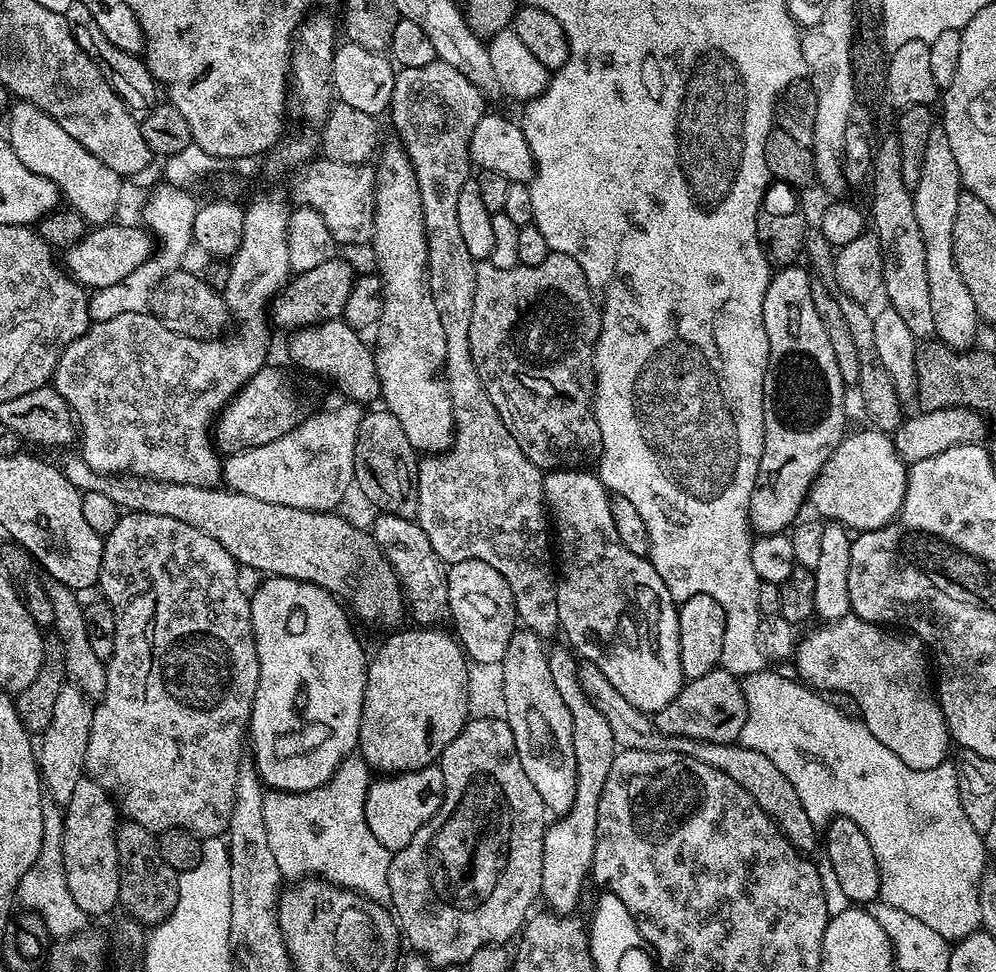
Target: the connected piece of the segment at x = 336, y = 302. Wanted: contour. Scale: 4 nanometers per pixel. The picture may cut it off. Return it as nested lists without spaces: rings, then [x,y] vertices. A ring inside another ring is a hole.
[[[339,258],[322,262],[322,266],[314,266],[314,270],[293,275],[270,302],[271,323],[275,327],[277,324],[280,328],[295,330],[343,317],[353,279],[354,271],[352,272],[351,266]]]

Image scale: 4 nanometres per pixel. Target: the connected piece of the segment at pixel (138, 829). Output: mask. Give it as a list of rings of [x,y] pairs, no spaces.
[[[125,819],[116,829],[116,853],[120,859],[120,902],[131,919],[145,926],[161,924],[178,902],[180,878],[162,858],[156,845],[157,837],[138,822]]]

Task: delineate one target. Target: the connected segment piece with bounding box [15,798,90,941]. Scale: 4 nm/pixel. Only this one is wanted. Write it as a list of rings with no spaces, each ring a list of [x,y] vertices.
[[[44,798],[41,802],[42,812],[42,844],[38,850],[38,858],[34,858],[34,866],[22,874],[20,883],[16,885],[15,899],[21,909],[33,912],[46,926],[49,937],[53,941],[67,940],[77,932],[87,929],[90,923],[88,913],[74,902],[74,894],[70,894],[70,886],[66,886],[66,870],[64,869],[64,812],[54,801]]]

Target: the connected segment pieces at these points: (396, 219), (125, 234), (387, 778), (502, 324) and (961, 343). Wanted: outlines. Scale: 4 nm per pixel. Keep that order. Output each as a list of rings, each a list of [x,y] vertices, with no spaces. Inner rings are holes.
[[[392,142],[379,149],[378,155],[374,160],[374,171],[376,173],[376,189],[374,190],[374,206],[372,207],[372,239],[370,241],[370,249],[376,255],[375,271],[380,277],[380,297],[382,298],[382,308],[380,310],[380,320],[374,325],[374,333],[376,332],[376,344],[374,343],[374,355],[376,358],[376,373],[378,374],[378,382],[380,383],[379,399],[384,400],[383,407],[390,414],[394,414],[394,418],[398,418],[398,422],[402,422],[402,430],[406,434],[406,438],[410,438],[410,446],[415,448],[420,454],[443,454],[452,447],[452,437],[456,431],[454,426],[454,410],[452,409],[452,399],[448,393],[448,381],[444,379],[444,358],[446,354],[446,336],[442,331],[442,320],[438,314],[438,306],[434,306],[434,298],[432,291],[428,289],[428,243],[426,242],[426,234],[424,233],[424,219],[422,218],[422,202],[418,194],[418,180],[412,169],[410,158],[405,154],[404,147],[398,142]]]
[[[109,222],[93,227],[91,230],[85,231],[82,239],[74,244],[63,253],[64,264],[67,275],[71,276],[77,284],[88,290],[105,288],[106,286],[114,286],[114,282],[122,282],[128,275],[138,266],[141,266],[146,260],[150,259],[154,251],[154,240],[151,235],[143,227],[135,228],[132,224],[116,224],[117,222]]]
[[[434,763],[409,772],[384,774],[376,779],[369,783],[366,794],[366,826],[370,826],[370,834],[374,834],[388,852],[394,853],[402,850],[402,846],[410,846],[410,838],[438,814],[444,797],[442,770],[439,763]]]
[[[552,252],[536,266],[516,264],[512,269],[499,269],[489,262],[476,264],[476,285],[474,286],[474,306],[470,318],[470,354],[474,366],[478,370],[478,378],[482,378],[482,386],[494,402],[494,410],[502,418],[506,430],[518,442],[522,454],[534,462],[534,466],[541,470],[555,470],[557,468],[583,469],[591,462],[599,461],[600,458],[600,431],[596,417],[592,415],[592,394],[596,387],[596,370],[592,366],[592,353],[596,351],[598,334],[600,333],[600,305],[594,295],[591,286],[586,282],[586,274],[582,274],[582,266],[574,262],[561,252]]]
[[[943,127],[930,130],[930,142],[926,142],[926,158],[922,162],[922,178],[912,193],[914,214],[918,218],[918,230],[922,230],[922,242],[926,250],[926,274],[930,282],[930,306],[934,310],[935,339],[952,348],[968,350],[976,340],[978,317],[974,298],[962,282],[954,262],[954,214],[958,214],[958,198],[962,191],[958,162],[950,151],[950,142]]]

